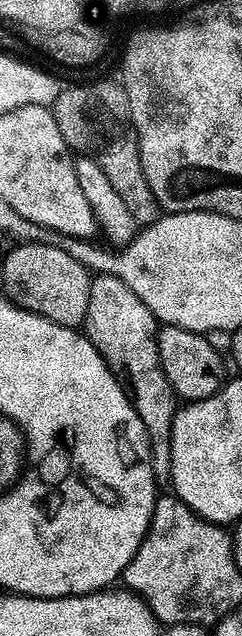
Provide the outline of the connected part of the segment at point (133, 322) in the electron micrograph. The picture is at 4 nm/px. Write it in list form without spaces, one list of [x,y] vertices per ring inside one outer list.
[[[97,274],[90,285],[90,305],[86,309],[83,330],[109,369],[124,384],[128,400],[134,405],[138,417],[142,417],[148,443],[152,446],[152,472],[157,484],[171,484],[170,441],[172,422],[178,410],[178,396],[160,364],[156,340],[158,321],[154,313],[142,305],[142,297],[138,297],[126,281],[117,275]]]

